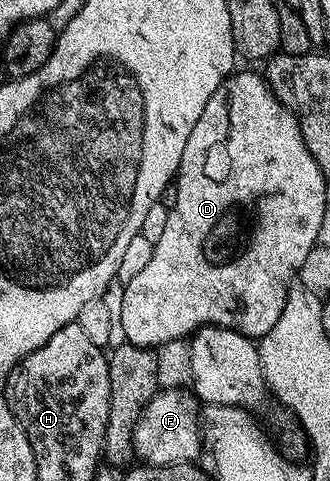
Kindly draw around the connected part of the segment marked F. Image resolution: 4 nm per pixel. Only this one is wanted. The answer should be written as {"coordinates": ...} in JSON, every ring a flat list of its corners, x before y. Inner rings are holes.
{"coordinates":[[161,388,136,418,136,424,132,426,130,448,143,464,174,465,177,461,192,463,201,456,202,425,198,420,198,409,196,413,197,402,185,393,180,389]]}

